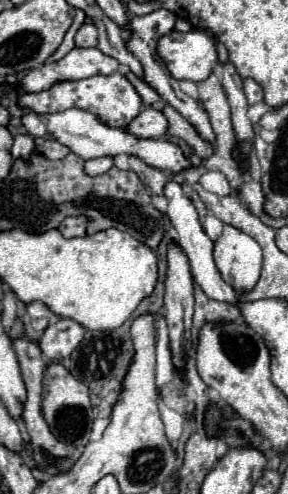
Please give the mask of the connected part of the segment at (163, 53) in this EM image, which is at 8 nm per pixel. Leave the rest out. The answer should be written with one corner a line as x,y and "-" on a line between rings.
172,31
160,37
156,45
158,57
166,63
170,75
174,79
188,79
188,81
204,81
214,63
218,61
214,39
206,31

